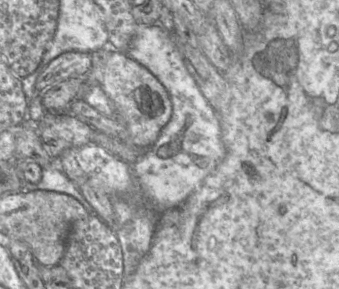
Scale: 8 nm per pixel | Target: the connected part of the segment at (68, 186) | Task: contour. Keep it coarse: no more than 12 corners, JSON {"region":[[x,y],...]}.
{"region":[[58,164],[43,168],[38,183],[20,191],[45,190],[75,198],[89,213],[90,204]]}

